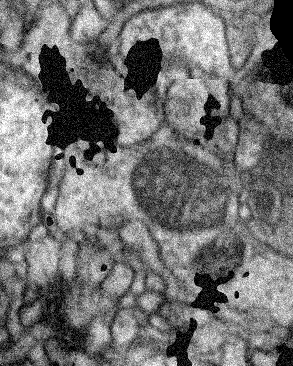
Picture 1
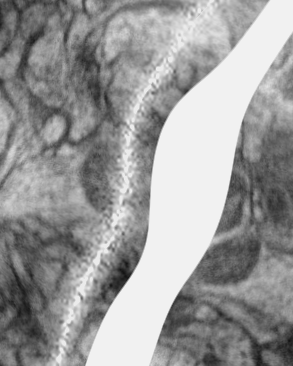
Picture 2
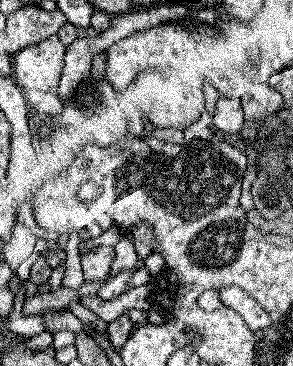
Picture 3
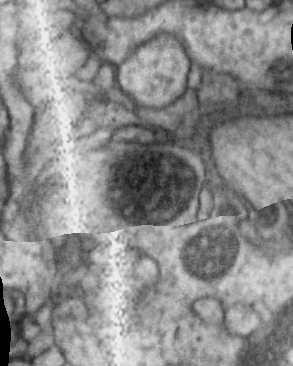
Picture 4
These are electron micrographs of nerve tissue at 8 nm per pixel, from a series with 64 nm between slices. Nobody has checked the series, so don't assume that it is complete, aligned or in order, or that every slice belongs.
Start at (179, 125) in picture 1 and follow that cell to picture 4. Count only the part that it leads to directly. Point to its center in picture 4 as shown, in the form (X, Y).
(156, 72)

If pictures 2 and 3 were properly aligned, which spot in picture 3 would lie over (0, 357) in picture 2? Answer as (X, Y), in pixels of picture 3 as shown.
(32, 333)

